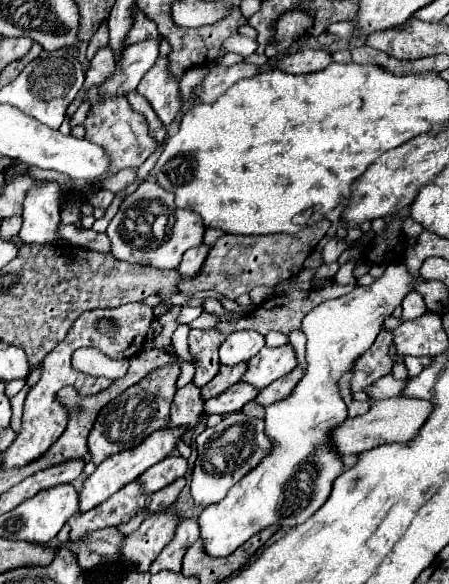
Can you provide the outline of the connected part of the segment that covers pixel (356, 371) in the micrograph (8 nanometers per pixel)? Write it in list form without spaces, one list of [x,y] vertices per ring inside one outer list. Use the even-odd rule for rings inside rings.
[[[380,331],[380,335],[376,337],[374,345],[356,359],[354,367],[352,367],[352,381],[350,381],[350,389],[352,391],[364,391],[368,385],[372,385],[376,379],[384,377],[390,373],[394,361],[390,357],[390,345],[392,345],[394,335],[390,331]]]

